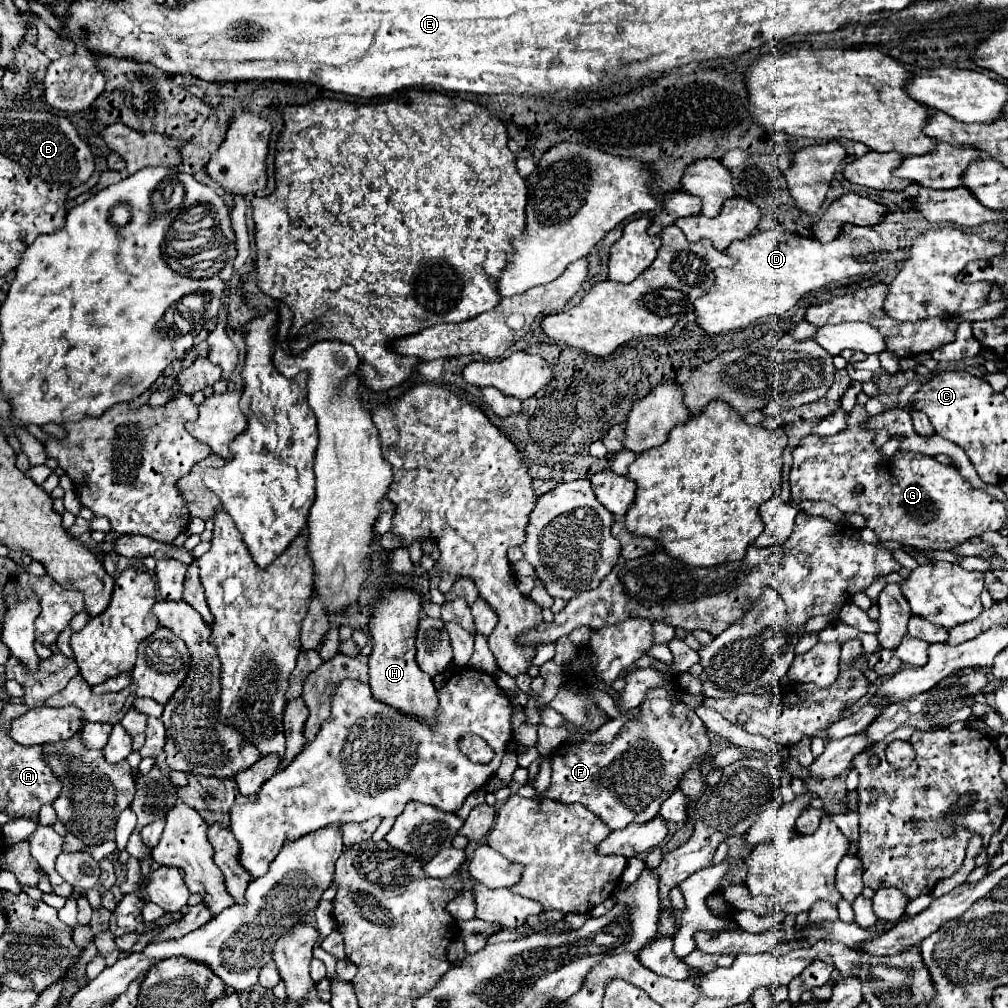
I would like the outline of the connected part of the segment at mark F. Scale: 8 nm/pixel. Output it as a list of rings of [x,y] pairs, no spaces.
[[[665,673],[665,677],[667,683],[657,689],[649,689],[645,701],[641,701],[639,705],[639,713],[619,729],[611,743],[591,743],[581,741],[579,737],[569,737],[563,745],[559,745],[551,755],[551,785],[545,791],[545,797],[561,803],[581,803],[589,811],[593,811],[601,821],[605,821],[611,829],[625,829],[631,823],[651,821],[659,813],[661,803],[677,789],[683,773],[691,765],[699,763],[701,755],[709,749],[711,743],[703,721],[695,715],[691,707],[687,707],[679,699],[679,677],[675,673]]]

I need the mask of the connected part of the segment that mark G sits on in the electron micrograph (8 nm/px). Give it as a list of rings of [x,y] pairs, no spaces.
[[[855,405],[847,419],[849,429],[831,437],[809,435],[801,441],[801,445],[793,451],[791,467],[791,499],[795,503],[801,503],[803,499],[827,501],[843,513],[861,513],[867,521],[867,527],[873,529],[881,541],[895,541],[923,551],[953,549],[973,537],[981,537],[985,531],[1001,531],[1007,521],[1005,505],[993,495],[973,489],[955,467],[941,465],[933,457],[913,453],[895,453],[893,467],[889,461],[883,461],[879,449],[873,445],[875,431],[867,431],[861,425],[867,417],[869,415],[863,405]]]

